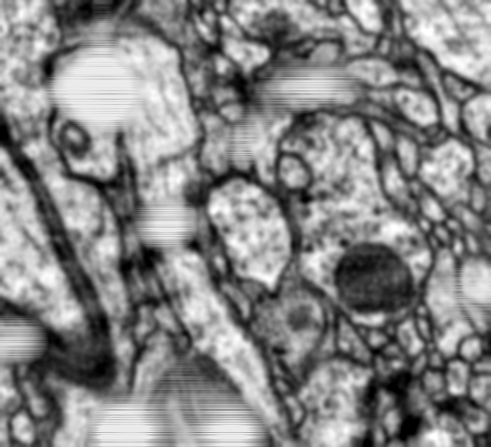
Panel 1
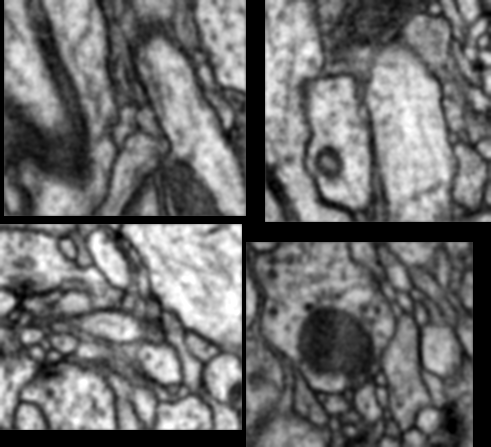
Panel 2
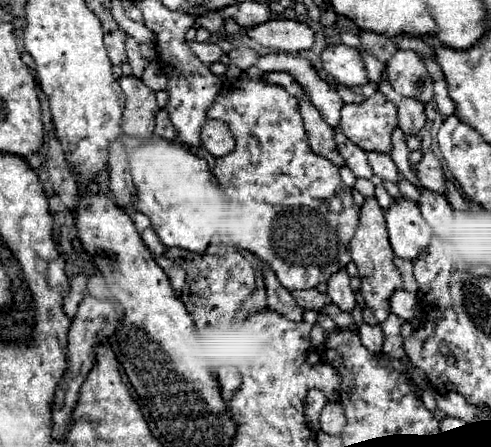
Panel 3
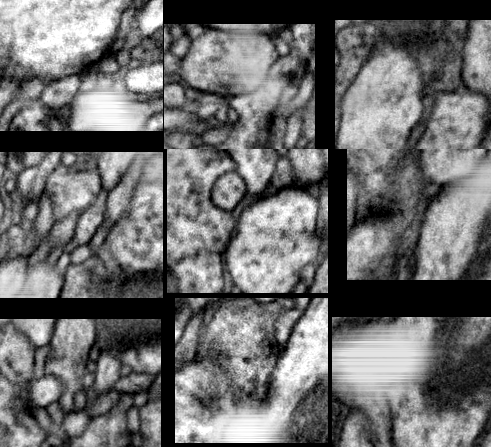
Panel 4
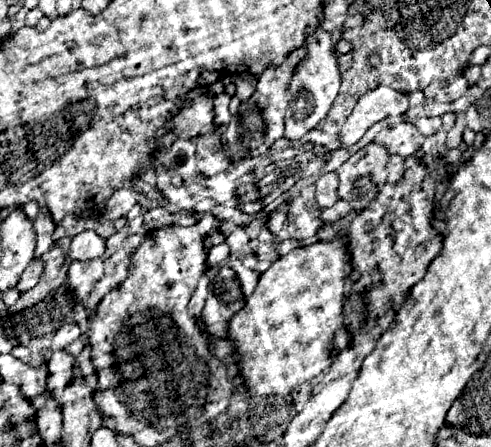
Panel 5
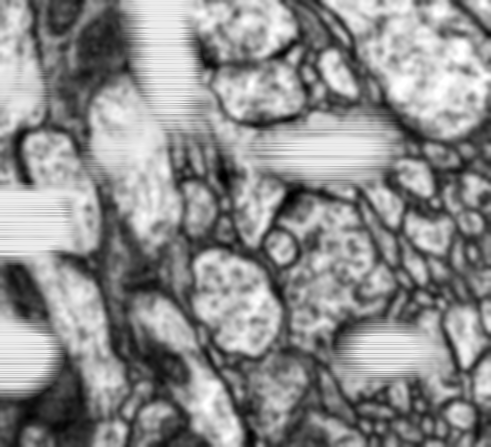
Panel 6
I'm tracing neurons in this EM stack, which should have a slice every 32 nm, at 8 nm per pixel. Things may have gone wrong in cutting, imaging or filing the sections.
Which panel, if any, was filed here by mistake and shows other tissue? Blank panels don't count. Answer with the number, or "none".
5

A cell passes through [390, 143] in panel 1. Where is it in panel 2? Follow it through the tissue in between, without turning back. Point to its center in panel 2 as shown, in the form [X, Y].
[119, 384]

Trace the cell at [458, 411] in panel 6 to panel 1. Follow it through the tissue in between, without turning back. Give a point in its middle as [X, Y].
[471, 351]

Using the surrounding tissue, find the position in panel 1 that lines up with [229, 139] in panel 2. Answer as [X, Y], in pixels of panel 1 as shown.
[248, 330]

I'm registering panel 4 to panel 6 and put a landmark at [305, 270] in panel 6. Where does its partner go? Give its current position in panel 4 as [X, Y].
[204, 214]

